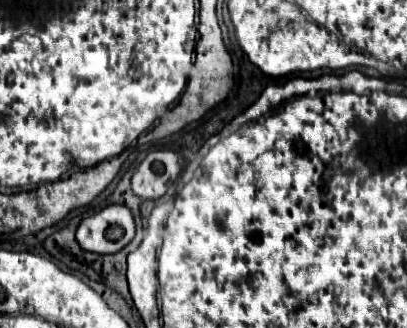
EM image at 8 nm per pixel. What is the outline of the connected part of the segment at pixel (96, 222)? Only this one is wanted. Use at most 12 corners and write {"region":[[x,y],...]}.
{"region":[[123,204],[85,218],[77,242],[95,254],[115,254],[135,236]]}

